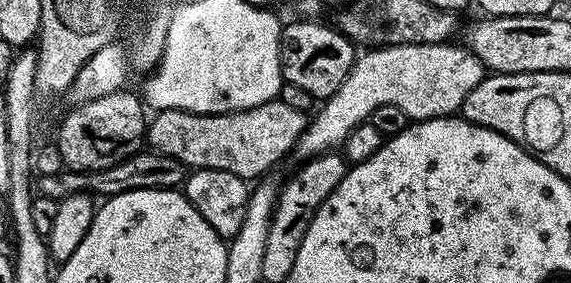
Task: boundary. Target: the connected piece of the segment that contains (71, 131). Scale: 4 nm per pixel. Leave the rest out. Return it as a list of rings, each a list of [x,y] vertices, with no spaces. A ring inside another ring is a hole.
[[[127,88],[114,91],[110,95],[102,95],[102,99],[90,99],[71,106],[72,110],[60,121],[60,130],[54,137],[54,144],[64,160],[64,169],[74,173],[100,173],[103,169],[114,167],[141,152],[146,145],[149,118],[144,117],[146,105],[139,96],[128,93]]]

